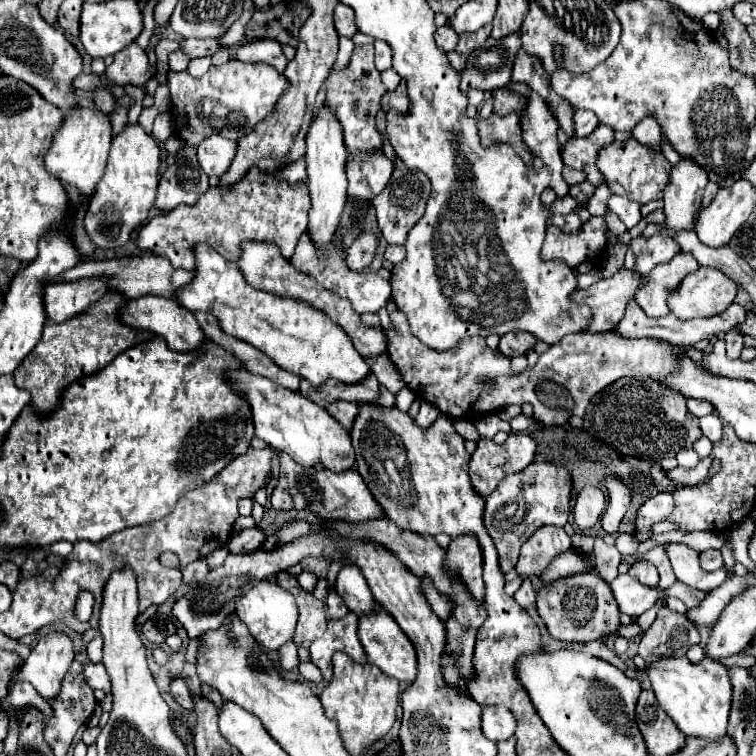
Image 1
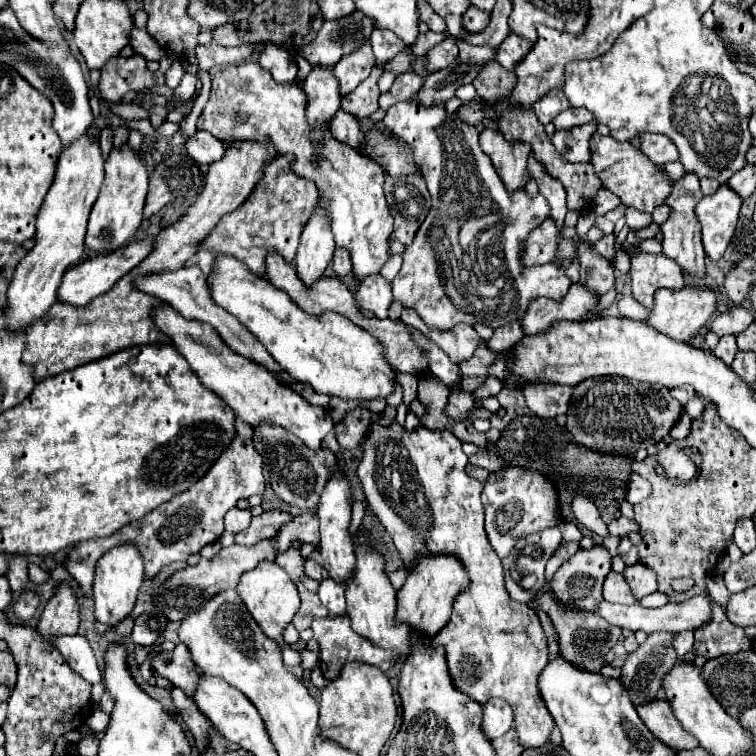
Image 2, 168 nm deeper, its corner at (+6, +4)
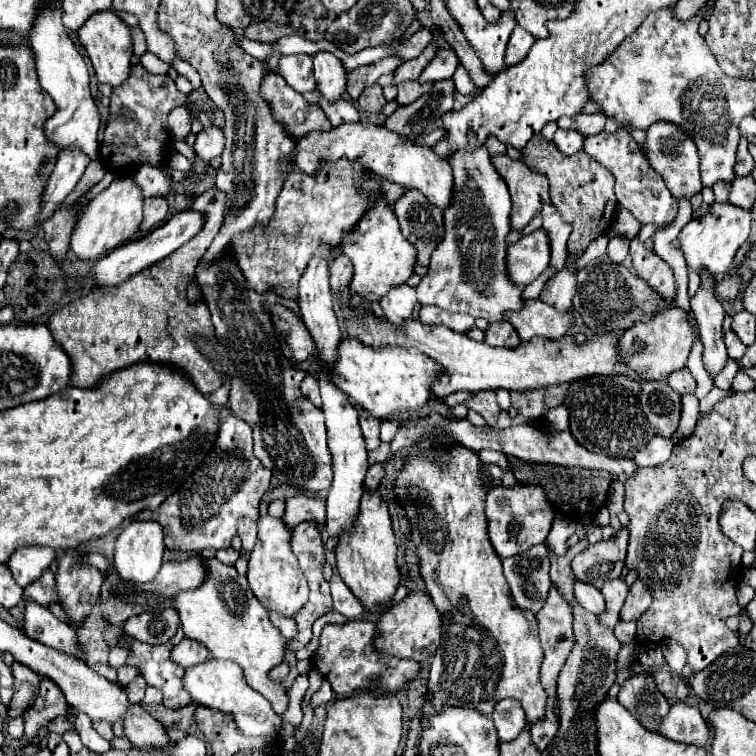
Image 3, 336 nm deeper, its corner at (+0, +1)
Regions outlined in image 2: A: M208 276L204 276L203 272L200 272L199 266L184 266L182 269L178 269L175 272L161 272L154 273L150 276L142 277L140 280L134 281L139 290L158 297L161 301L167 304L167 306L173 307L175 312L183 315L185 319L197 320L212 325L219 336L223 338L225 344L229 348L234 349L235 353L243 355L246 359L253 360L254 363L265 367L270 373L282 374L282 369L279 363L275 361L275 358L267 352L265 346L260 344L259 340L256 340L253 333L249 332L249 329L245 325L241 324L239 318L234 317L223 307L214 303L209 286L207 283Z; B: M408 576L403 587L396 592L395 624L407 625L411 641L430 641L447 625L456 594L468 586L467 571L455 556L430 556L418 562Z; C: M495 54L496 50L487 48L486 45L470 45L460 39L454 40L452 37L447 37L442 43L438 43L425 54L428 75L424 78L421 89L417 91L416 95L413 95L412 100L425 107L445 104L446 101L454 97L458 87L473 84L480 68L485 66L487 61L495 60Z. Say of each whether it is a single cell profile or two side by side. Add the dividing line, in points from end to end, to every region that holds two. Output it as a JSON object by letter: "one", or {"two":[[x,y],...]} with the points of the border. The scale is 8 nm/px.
{"A":"one","B":"one","C":{"two":[[456,40],[458,55],[444,68],[428,73]]}}

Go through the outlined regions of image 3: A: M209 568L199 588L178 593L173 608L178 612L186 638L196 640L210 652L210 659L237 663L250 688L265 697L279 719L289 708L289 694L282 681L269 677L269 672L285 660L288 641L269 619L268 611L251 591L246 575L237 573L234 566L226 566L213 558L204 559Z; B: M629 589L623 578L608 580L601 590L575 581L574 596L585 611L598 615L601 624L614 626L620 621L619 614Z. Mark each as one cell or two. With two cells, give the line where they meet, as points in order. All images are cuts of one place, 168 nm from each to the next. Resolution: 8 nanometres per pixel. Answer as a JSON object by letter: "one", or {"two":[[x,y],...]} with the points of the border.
{"A":"one","B":{"two":[[601,590],[605,609],[597,614]]}}

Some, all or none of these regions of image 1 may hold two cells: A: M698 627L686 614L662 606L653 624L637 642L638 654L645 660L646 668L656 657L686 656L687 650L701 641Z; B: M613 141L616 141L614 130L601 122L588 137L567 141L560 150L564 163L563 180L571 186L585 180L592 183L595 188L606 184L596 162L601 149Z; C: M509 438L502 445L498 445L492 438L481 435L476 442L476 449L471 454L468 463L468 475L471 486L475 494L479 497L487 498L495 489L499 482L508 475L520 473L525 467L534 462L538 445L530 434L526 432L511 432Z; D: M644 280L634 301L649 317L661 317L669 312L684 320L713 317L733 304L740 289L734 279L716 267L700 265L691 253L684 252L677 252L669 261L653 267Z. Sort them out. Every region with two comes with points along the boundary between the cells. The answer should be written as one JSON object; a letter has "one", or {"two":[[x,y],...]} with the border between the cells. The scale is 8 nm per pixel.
{"A":"one","B":{"two":[[564,166],[579,169],[586,179]]},"C":"one","D":{"two":[[700,265],[694,271],[691,271],[667,298],[667,305],[670,311]]}}

